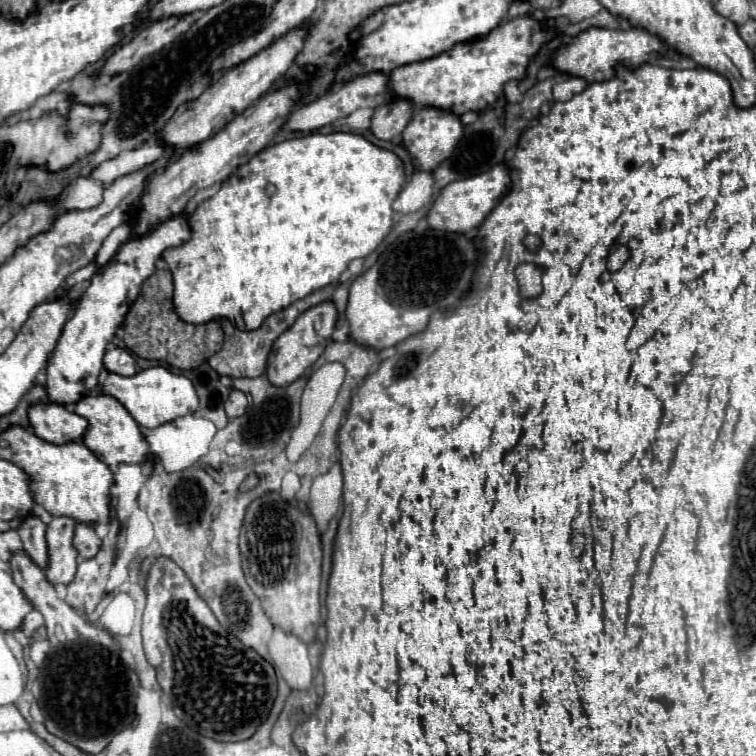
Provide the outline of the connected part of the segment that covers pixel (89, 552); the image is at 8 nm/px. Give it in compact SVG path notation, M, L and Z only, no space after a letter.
M78 524L76 526L76 534L74 534L74 546L80 554L80 558L92 558L94 554L98 554L102 540L98 538L98 534L94 532L92 526L88 524Z

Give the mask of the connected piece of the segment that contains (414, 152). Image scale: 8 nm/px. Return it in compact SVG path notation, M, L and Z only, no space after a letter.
M422 108L412 116L406 130L402 132L402 146L412 156L412 164L422 172L434 172L456 148L458 140L462 136L462 124L456 114L450 110L440 108Z

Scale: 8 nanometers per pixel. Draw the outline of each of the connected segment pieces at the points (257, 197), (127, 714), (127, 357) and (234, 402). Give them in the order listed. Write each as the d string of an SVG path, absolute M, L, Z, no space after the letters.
M348 132L310 134L304 138L292 138L292 140L284 140L280 144L274 144L270 148L264 148L250 162L242 164L222 184L222 188L212 198L208 198L196 206L196 210L188 218L188 226L192 230L190 240L176 246L176 248L168 248L164 252L164 260L168 264L168 270L172 272L172 278L174 278L174 310L178 310L178 316L184 322L202 324L202 322L212 322L214 318L218 318L218 320L228 318L234 326L238 326L238 330L256 330L258 326L262 326L262 322L270 314L284 310L292 302L306 298L308 294L336 282L338 276L348 268L348 264L352 260L364 258L372 250L376 250L376 246L384 240L384 236L392 228L392 216L394 216L392 202L396 200L398 192L402 190L402 184L404 184L404 168L402 168L400 158L388 150L382 150L382 148L370 144L360 134L348 134Z
M14 554L10 566L14 582L44 616L46 636L50 640L48 660L38 674L44 726L50 734L70 742L84 754L98 754L118 732L134 722L134 706L140 690L138 674L122 660L122 650L116 640L74 614L74 608L56 596L44 570L26 554Z
M110 346L106 350L106 354L104 354L104 368L108 372L122 374L122 376L136 374L136 362L134 362L132 354L126 352L124 348L118 348L118 346Z
M232 390L224 408L226 408L226 414L228 418L238 418L246 412L246 406L248 406L248 400L246 400L246 394L240 392L240 390Z

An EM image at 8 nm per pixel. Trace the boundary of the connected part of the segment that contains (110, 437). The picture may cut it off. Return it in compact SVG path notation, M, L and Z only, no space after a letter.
M98 394L98 396L84 396L76 406L74 412L88 420L88 432L84 436L84 444L112 470L118 470L118 464L144 464L150 454L150 444L142 434L138 422L130 416L130 412L112 396Z

